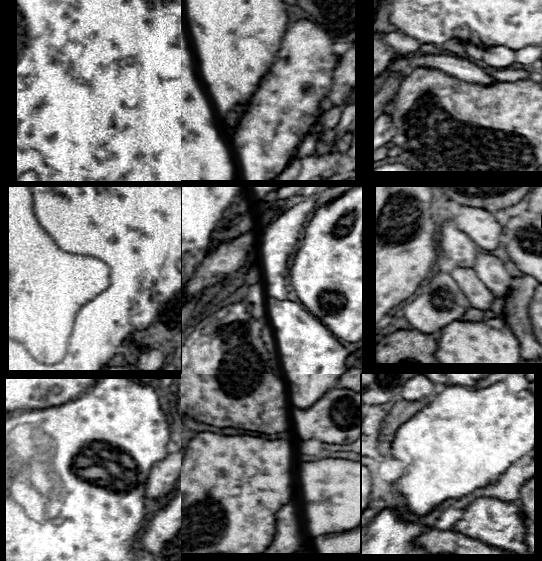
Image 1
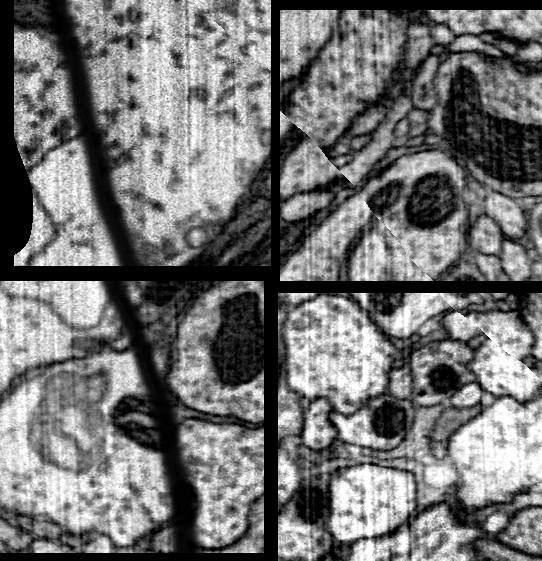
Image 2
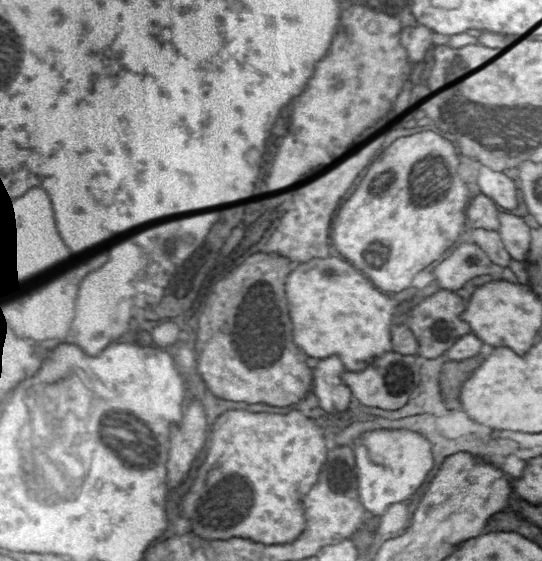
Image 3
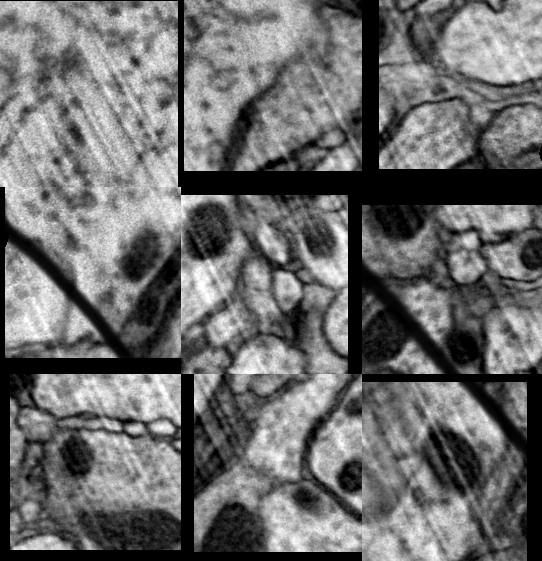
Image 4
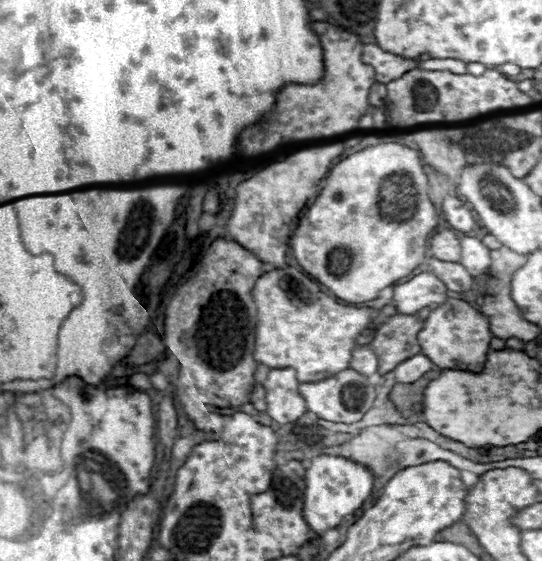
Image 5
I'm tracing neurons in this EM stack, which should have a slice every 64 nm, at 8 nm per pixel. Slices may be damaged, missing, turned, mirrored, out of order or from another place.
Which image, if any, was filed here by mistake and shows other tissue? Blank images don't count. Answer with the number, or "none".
none

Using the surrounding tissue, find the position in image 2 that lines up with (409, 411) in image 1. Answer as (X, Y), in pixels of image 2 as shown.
(461, 419)

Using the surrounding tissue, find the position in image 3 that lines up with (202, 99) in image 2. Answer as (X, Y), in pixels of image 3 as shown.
(187, 125)

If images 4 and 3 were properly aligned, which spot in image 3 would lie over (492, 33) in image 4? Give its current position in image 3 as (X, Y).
(522, 381)

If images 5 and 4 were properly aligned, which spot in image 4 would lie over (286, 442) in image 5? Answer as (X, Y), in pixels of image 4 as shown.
(467, 302)

